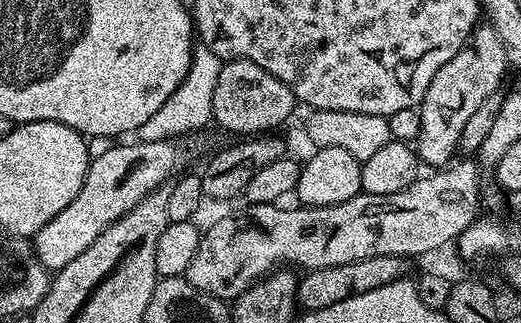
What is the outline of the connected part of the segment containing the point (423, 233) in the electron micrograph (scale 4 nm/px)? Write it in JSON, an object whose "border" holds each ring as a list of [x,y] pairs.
{"border":[[[459,159],[454,163],[446,166],[442,171],[431,171],[428,177],[423,175],[416,176],[413,183],[409,183],[401,191],[393,191],[393,195],[373,195],[360,191],[353,199],[345,199],[345,203],[340,205],[312,205],[310,207],[294,207],[295,209],[282,209],[282,204],[273,205],[253,205],[244,204],[244,209],[239,209],[236,213],[227,213],[224,217],[219,217],[212,223],[208,229],[202,230],[199,242],[197,243],[197,252],[193,254],[193,260],[189,262],[186,271],[186,278],[189,283],[193,283],[193,287],[197,287],[197,291],[205,291],[209,295],[219,297],[222,301],[228,303],[234,302],[235,298],[246,293],[248,289],[257,281],[263,280],[264,277],[276,272],[280,267],[295,267],[291,265],[300,265],[300,270],[320,269],[321,267],[337,267],[341,263],[357,263],[357,259],[369,259],[377,255],[397,255],[414,259],[422,253],[431,253],[434,249],[439,249],[442,245],[454,242],[460,237],[466,229],[469,228],[480,216],[479,210],[479,172],[481,166],[475,159]]]}

